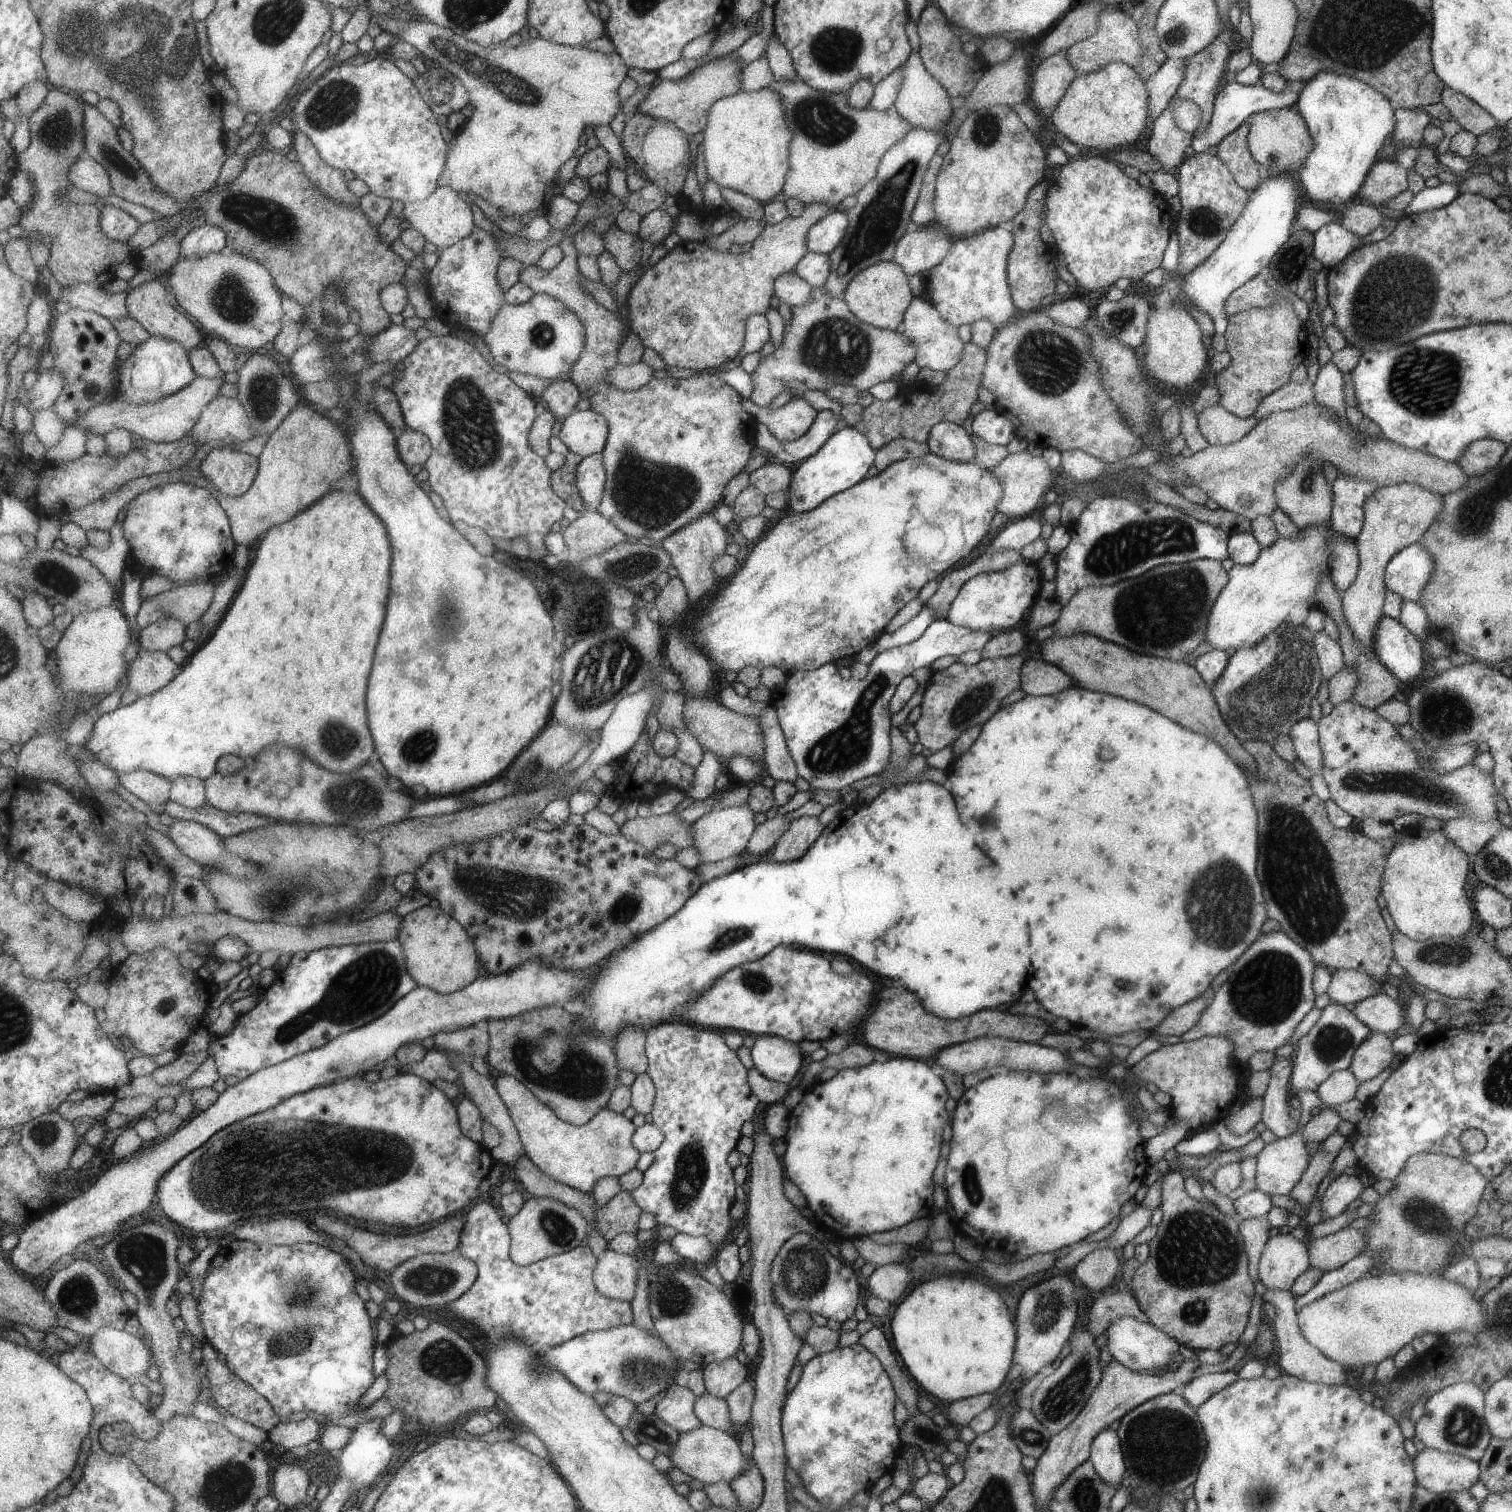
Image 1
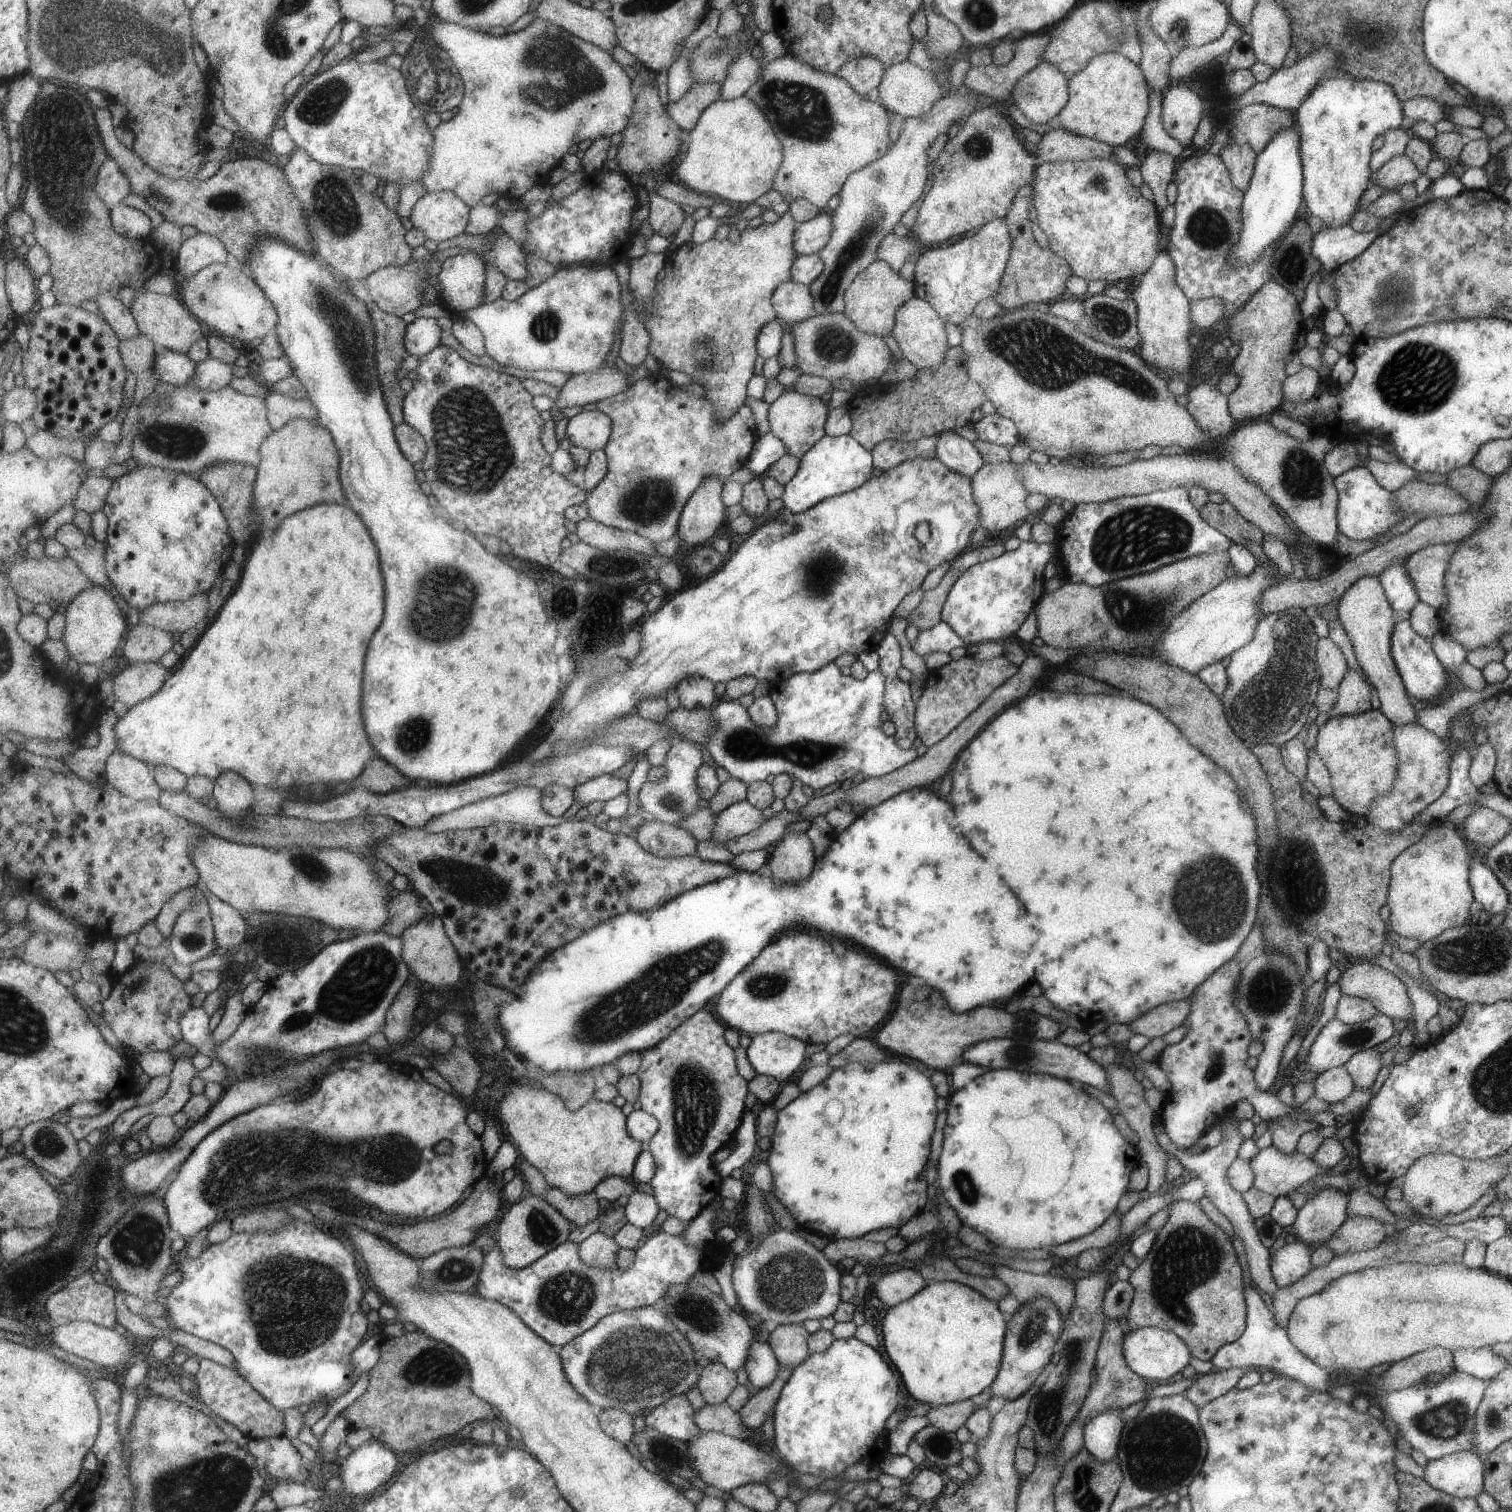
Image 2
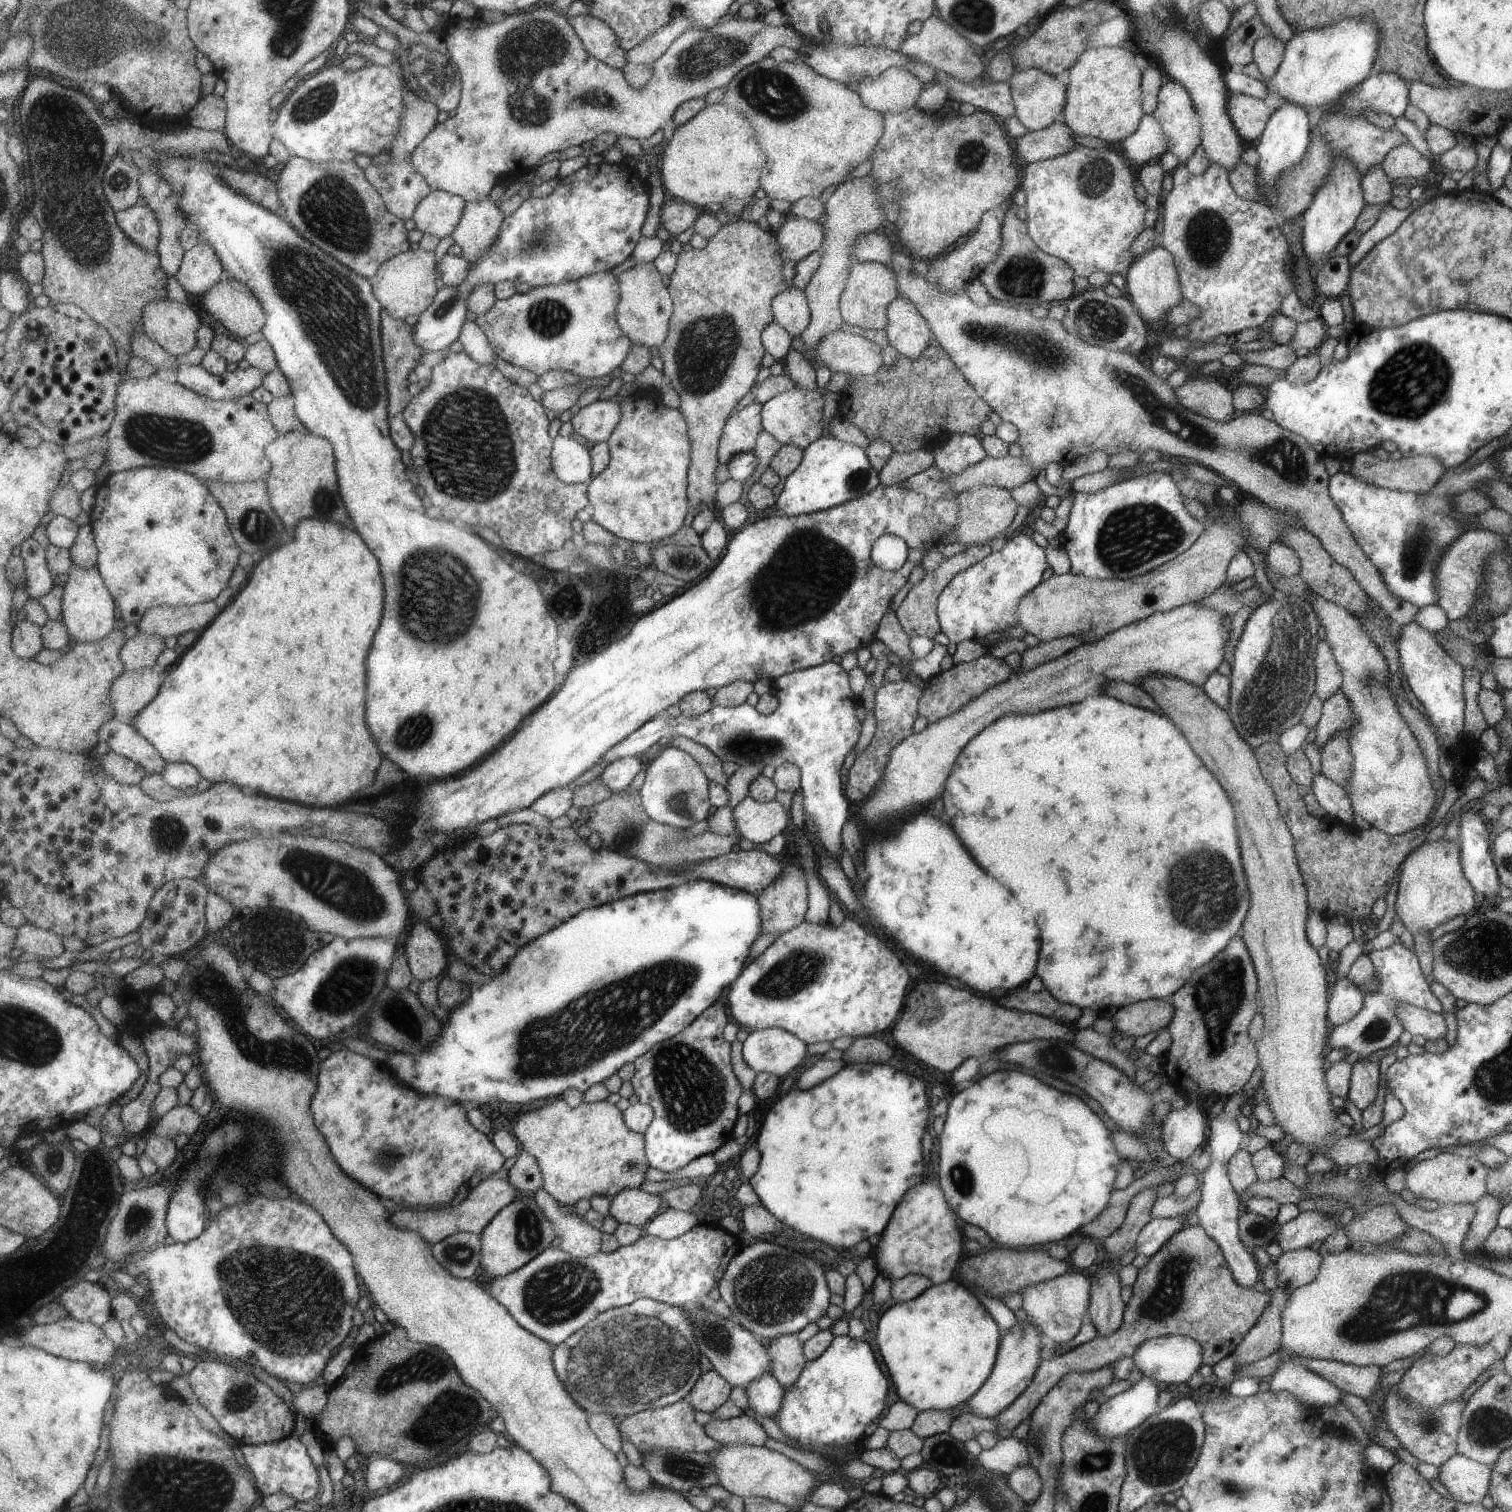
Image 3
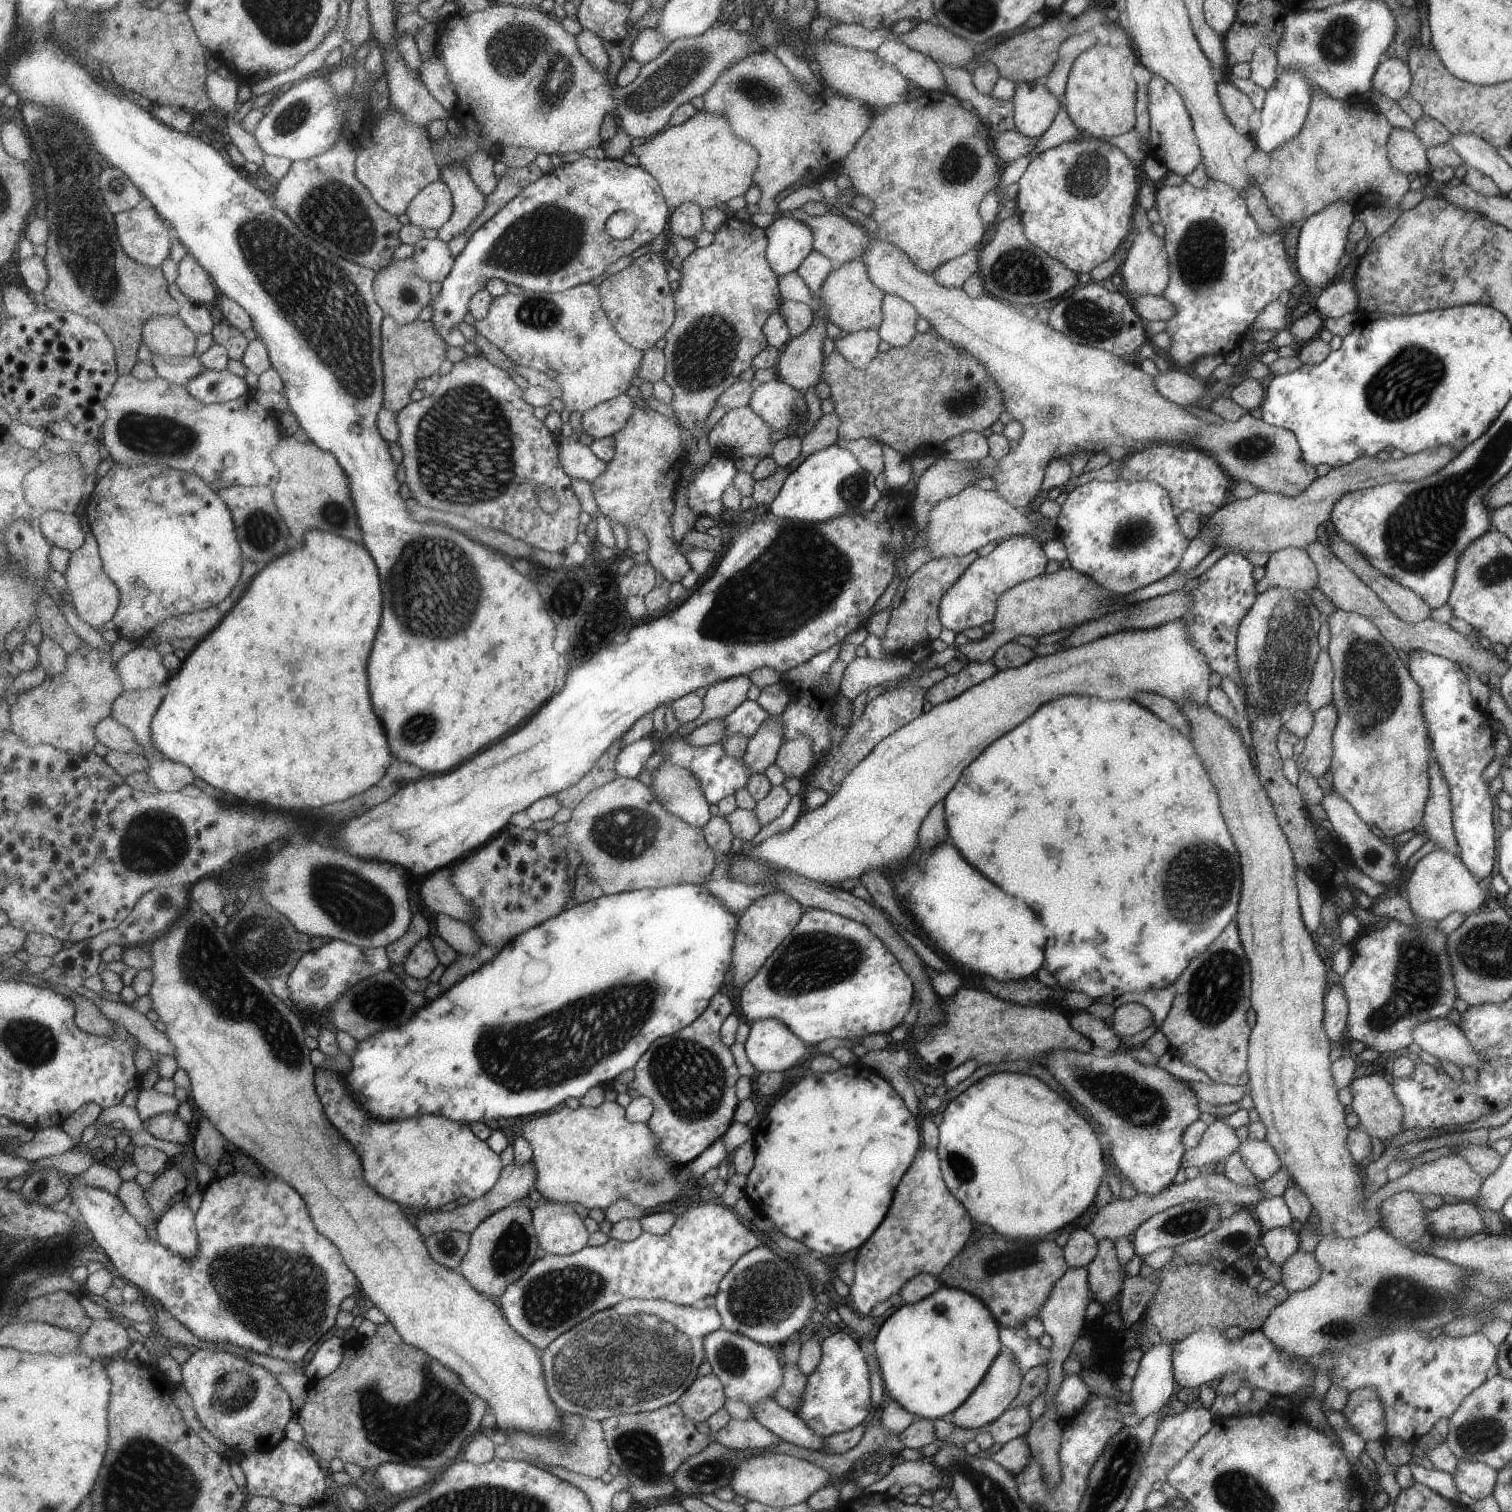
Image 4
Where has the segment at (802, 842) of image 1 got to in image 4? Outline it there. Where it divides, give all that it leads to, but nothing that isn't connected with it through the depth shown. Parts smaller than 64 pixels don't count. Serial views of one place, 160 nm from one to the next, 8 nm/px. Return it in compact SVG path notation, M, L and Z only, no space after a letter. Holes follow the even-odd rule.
M779 892L755 900L749 908L737 915L738 929L734 939L731 960L733 974L730 981L734 990L741 992L758 974L758 970L762 968L771 952L779 948L779 944L794 931L795 924L798 924L797 920L800 920L799 916L801 916L801 906L798 902L785 893L779 894Z

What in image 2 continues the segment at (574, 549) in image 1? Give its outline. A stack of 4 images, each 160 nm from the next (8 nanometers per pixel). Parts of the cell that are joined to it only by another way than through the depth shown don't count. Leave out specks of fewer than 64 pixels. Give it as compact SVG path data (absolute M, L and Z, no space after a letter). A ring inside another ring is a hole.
M590 516L577 523L575 533L579 540L603 552L630 550L641 554L644 558L658 555L655 551L654 540L636 532L601 524Z

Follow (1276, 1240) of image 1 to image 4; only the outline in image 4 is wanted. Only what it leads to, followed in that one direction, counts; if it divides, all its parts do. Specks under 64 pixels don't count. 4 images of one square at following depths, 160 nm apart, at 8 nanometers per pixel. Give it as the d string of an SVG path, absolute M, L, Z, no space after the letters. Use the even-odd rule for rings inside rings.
M1296 1251L1281 1264L1280 1284L1291 1294L1311 1287L1322 1275L1322 1266L1312 1253Z

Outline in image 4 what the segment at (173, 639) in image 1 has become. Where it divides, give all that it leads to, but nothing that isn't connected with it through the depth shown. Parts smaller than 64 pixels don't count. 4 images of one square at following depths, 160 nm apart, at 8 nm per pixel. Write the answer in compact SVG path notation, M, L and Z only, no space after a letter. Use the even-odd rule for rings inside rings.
M137 645L117 663L124 691L147 689L168 681L169 670L155 647Z

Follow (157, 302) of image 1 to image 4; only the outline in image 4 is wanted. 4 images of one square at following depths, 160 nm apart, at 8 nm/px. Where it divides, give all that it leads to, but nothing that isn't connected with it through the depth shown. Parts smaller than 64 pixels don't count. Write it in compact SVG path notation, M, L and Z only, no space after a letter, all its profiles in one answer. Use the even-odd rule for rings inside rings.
M153 316L144 330L144 343L154 356L191 358L197 350L197 334L179 316Z

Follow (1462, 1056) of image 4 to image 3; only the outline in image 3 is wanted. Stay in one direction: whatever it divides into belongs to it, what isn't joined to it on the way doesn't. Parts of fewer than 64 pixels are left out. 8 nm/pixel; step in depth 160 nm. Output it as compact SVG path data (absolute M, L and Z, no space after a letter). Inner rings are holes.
M1399 1004L1395 1008L1399 1021L1402 1022L1402 1029L1410 1035L1419 1035L1425 1040L1445 1038L1447 1028L1441 1013L1431 1013L1415 1006L1403 1006Z

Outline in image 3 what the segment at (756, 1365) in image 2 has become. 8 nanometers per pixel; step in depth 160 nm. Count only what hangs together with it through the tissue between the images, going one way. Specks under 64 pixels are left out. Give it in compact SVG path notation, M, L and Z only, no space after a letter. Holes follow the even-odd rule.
M770 1371L759 1376L754 1382L746 1386L748 1406L760 1417L774 1419L776 1410L781 1406L781 1399L784 1393L782 1386L772 1377Z

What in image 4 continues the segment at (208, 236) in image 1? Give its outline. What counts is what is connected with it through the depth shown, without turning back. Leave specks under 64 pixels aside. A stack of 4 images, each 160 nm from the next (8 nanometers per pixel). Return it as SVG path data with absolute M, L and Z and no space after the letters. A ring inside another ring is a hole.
M189 253L181 260L176 285L188 299L203 305L209 304L217 296L211 274Z

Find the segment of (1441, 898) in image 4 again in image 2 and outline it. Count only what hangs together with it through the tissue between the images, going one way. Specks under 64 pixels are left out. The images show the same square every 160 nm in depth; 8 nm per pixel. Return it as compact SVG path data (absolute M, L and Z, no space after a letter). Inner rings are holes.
M1438 821L1427 824L1421 839L1402 851L1390 864L1390 884L1386 892L1386 904L1390 915L1388 924L1396 936L1403 936L1423 942L1433 939L1440 932L1458 927L1469 916L1471 891L1469 883L1469 852L1465 842L1457 836L1457 832Z

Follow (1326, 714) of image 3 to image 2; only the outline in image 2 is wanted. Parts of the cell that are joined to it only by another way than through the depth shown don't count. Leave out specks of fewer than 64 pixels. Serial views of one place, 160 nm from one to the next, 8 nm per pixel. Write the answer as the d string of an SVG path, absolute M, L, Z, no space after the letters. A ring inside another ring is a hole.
M1347 668L1338 684L1338 698L1327 713L1329 717L1362 713L1370 709L1371 685L1358 670Z

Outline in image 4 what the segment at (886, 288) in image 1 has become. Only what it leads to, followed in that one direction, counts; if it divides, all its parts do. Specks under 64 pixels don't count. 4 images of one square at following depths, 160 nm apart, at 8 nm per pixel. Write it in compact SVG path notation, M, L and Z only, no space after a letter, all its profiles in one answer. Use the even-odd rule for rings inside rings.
M859 259L837 263L834 271L827 276L825 283L817 293L825 306L828 320L844 332L853 333L860 329L875 330L882 324L883 292L875 288L866 273L866 265Z

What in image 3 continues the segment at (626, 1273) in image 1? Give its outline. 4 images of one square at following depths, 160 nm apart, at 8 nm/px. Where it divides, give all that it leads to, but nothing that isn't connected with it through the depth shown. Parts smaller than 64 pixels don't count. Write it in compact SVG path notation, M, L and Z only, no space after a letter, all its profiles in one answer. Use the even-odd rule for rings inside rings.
M541 1187L534 1194L537 1204L540 1204L548 1221L552 1222L556 1237L560 1238L560 1245L565 1252L571 1253L574 1257L590 1257L602 1251L602 1238L604 1233L601 1228L592 1228L582 1221L581 1217L571 1209L566 1209L560 1202Z

